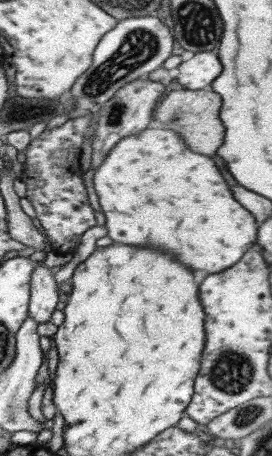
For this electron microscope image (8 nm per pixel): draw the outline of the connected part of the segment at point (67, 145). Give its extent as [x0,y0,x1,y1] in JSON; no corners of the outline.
[20,111,97,252]

